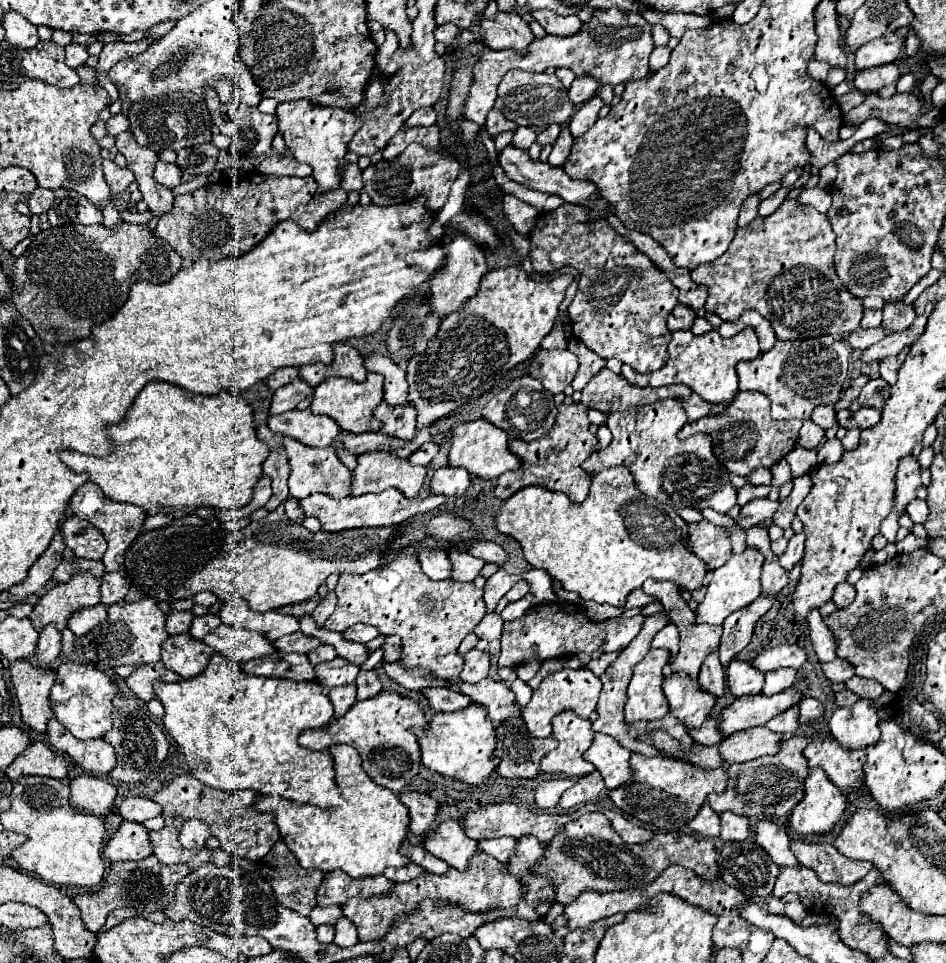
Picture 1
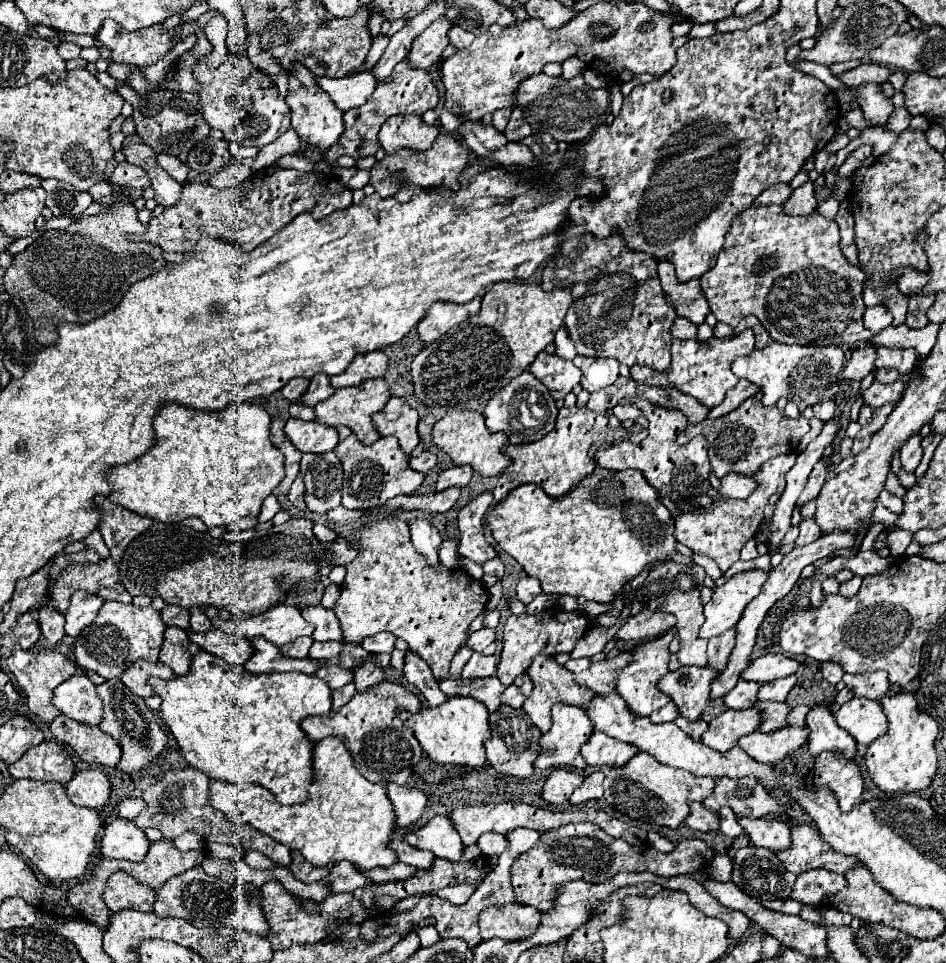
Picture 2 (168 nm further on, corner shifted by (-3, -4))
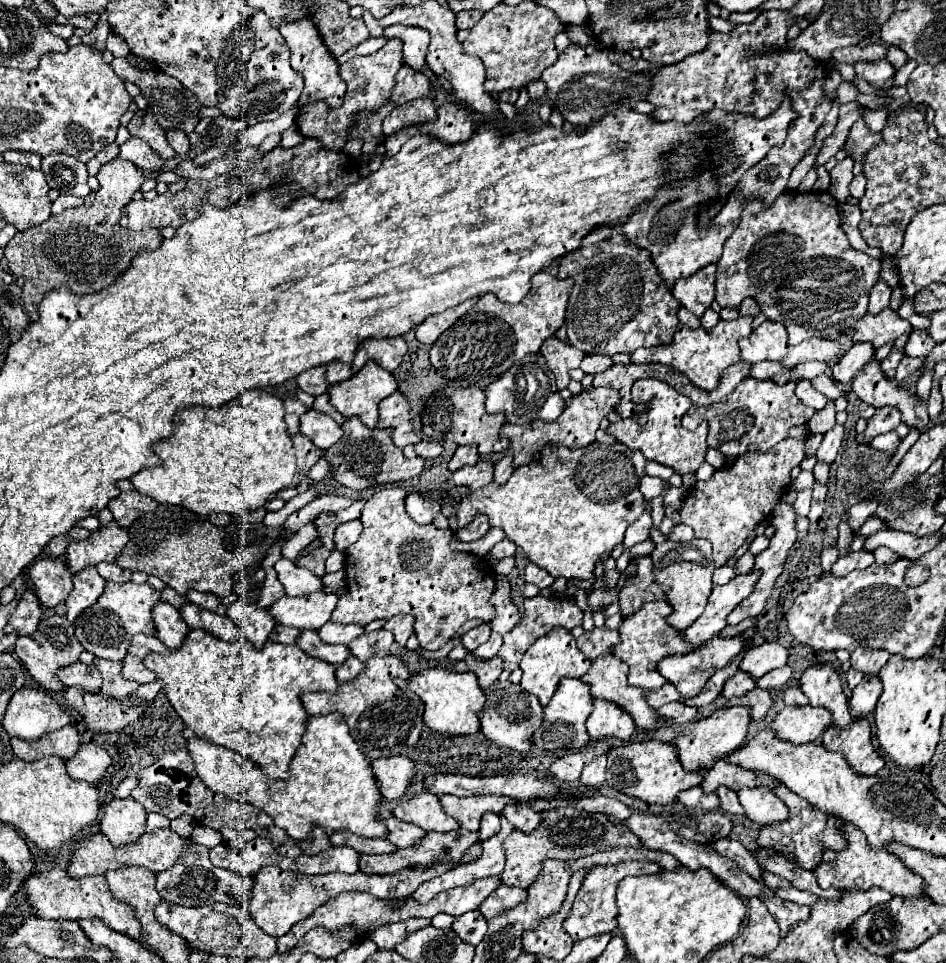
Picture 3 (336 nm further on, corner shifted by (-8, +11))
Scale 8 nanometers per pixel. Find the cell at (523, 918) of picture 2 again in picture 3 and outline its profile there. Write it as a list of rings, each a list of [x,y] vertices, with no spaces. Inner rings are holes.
[[[500,884],[482,904],[480,904],[480,912],[486,920],[500,916],[500,912],[506,912],[508,908],[514,908],[516,904],[526,900],[526,890],[522,888],[514,888],[514,886],[506,886]]]

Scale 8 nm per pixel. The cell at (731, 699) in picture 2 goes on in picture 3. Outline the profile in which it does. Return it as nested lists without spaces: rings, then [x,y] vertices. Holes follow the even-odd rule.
[[[738,670],[732,678],[726,680],[722,696],[726,700],[730,700],[730,698],[736,698],[736,696],[744,696],[746,692],[750,692],[754,688],[756,688],[756,680],[752,680],[752,676],[748,676],[744,670]]]

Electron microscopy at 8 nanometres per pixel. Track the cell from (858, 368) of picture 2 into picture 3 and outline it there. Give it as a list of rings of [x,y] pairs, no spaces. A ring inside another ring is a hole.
[[[854,344],[832,368],[834,380],[848,384],[854,380],[854,376],[872,360],[874,348],[872,344]]]

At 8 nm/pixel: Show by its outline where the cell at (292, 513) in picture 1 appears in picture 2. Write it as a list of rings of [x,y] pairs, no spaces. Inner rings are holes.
[[[299,473],[297,475],[297,479],[293,481],[293,485],[291,485],[291,489],[289,489],[289,501],[297,507],[297,509],[307,509],[307,505],[305,505],[305,501],[303,501],[303,493],[305,493],[305,485],[303,485],[303,475]]]

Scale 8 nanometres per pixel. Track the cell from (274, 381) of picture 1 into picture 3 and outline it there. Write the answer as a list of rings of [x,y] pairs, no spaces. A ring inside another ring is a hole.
[[[316,366],[312,370],[304,370],[302,374],[296,376],[296,384],[304,392],[308,392],[310,396],[320,396],[320,394],[324,394],[328,390],[324,372],[326,372],[326,366]]]

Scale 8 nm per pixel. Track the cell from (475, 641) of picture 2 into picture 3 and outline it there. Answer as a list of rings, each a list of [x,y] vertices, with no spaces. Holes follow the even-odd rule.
[[[480,624],[472,630],[468,630],[464,636],[462,636],[462,644],[472,652],[476,650],[480,644],[484,644],[488,638],[490,638],[490,624]]]

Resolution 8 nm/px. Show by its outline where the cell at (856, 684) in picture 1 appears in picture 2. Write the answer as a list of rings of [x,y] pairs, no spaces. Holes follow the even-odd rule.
[[[875,671],[875,673],[859,673],[859,675],[843,675],[845,685],[857,695],[857,697],[867,697],[873,701],[879,701],[885,691],[889,689],[889,679],[887,671]]]

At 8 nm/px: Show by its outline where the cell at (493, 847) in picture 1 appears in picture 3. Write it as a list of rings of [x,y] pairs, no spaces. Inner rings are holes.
[[[486,812],[482,816],[482,822],[480,822],[480,840],[488,840],[490,836],[498,834],[500,832],[500,818],[498,814],[492,814],[492,812]]]

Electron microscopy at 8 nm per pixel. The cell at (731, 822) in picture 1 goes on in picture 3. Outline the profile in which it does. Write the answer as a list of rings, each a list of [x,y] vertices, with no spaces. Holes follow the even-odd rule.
[[[720,786],[716,792],[718,792],[718,796],[720,796],[720,808],[722,808],[724,812],[728,812],[728,814],[738,814],[738,816],[744,814],[744,808],[740,806],[736,792],[732,792],[732,790],[724,788],[724,786]]]

